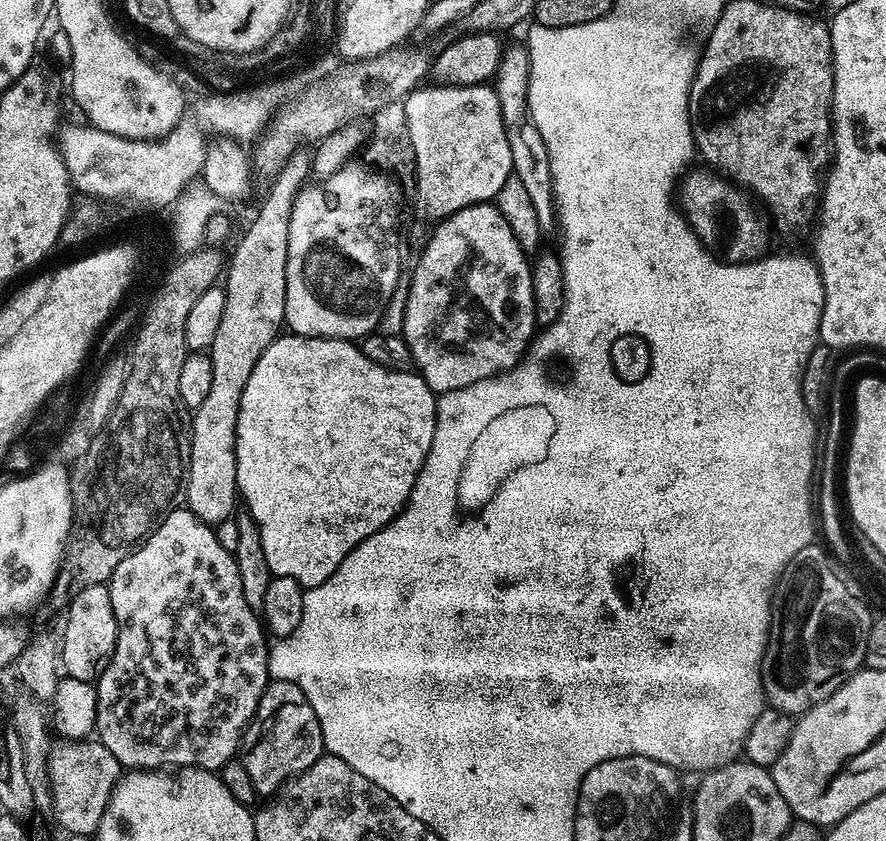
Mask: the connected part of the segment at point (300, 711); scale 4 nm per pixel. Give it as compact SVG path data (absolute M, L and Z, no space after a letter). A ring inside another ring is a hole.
M269 679L256 713L244 729L244 735L240 737L238 749L238 759L250 773L254 790L261 797L271 796L287 780L314 766L314 762L318 762L318 758L325 755L325 752L318 714L314 714L314 706L306 702L302 690L298 690L294 682Z

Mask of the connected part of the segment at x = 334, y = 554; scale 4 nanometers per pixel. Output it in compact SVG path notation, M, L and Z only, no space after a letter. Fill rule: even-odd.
M280 334L269 348L258 358L257 364L250 374L249 381L246 382L245 390L242 392L241 405L238 406L237 430L236 430L236 464L237 464L237 482L236 491L239 499L242 501L243 507L252 515L254 522L260 531L262 538L262 550L266 550L266 562L270 562L270 570L273 576L285 576L286 578L294 578L298 581L301 588L307 590L318 586L322 582L326 582L326 578L330 578L330 574L334 574L334 570L338 570L338 566L342 566L342 558L346 558L346 554L350 554L350 550L354 550L354 546L358 546L366 538L370 538L370 534L374 534L378 530L382 530L387 526L395 516L399 516L400 509L408 503L410 494L414 490L414 482L418 478L418 474L422 470L422 462L426 462L426 454L430 454L430 442L434 442L434 422L436 421L436 401L437 393L426 381L415 371L395 372L381 364L370 362L370 358L366 358L363 347L357 346L350 340L331 340L325 336L297 336L295 334Z

